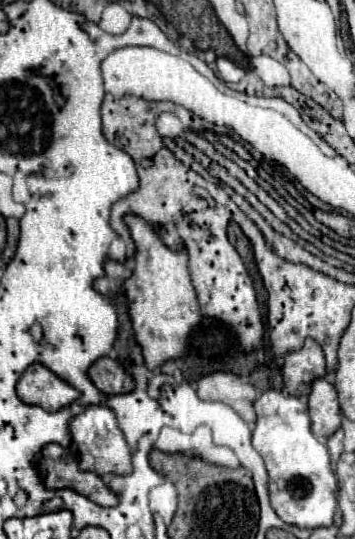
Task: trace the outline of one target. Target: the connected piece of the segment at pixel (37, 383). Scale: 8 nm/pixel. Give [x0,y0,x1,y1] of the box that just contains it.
[16,363,80,411]

